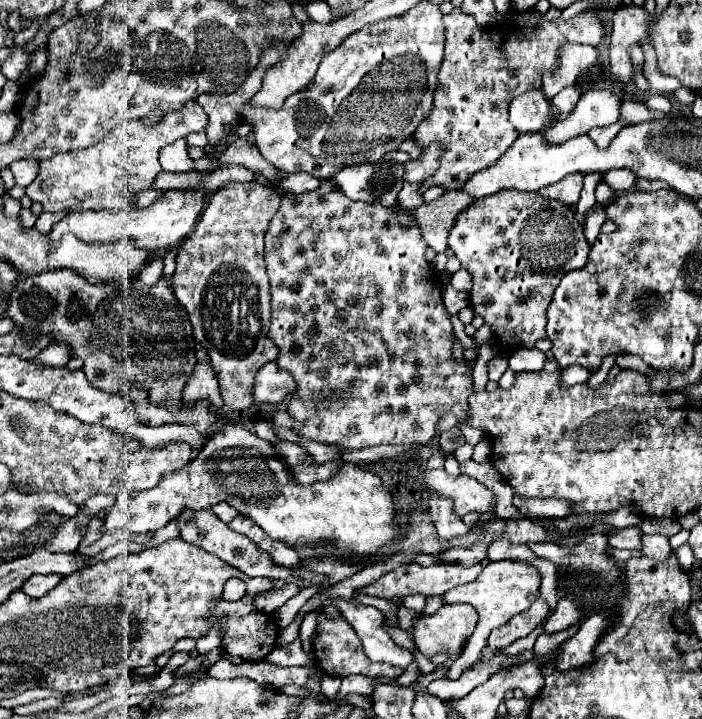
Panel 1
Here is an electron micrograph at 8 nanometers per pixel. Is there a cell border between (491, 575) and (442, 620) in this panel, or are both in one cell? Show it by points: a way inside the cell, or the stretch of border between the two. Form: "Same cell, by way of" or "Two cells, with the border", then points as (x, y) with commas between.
Two cells, with the border (445, 603), (468, 603), (471, 604), (477, 610), (477, 626), (475, 627), (472, 636), (468, 638), (468, 641), (467, 643), (465, 643), (463, 649)

